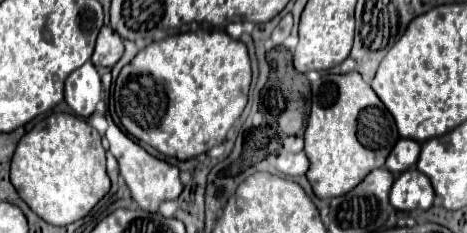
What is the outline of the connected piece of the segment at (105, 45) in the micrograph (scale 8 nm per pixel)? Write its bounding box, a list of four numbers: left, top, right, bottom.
[91,26,123,68]

